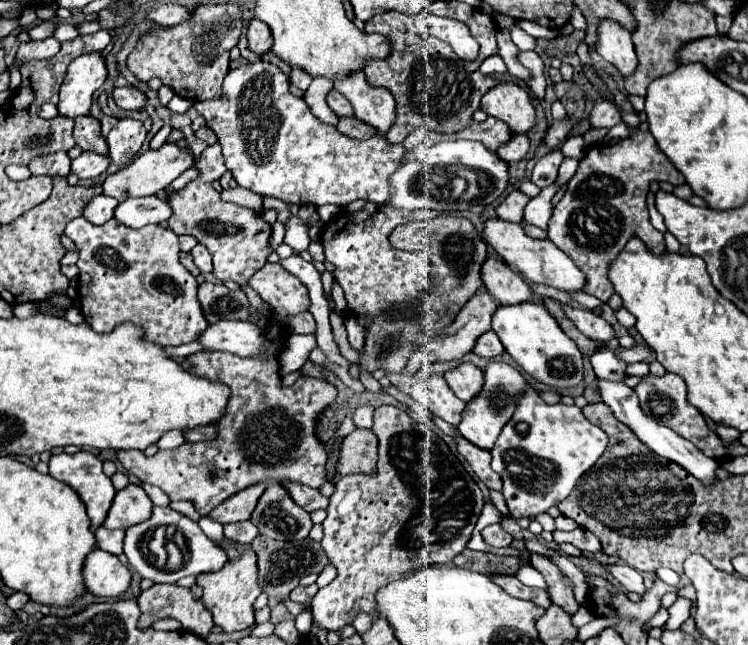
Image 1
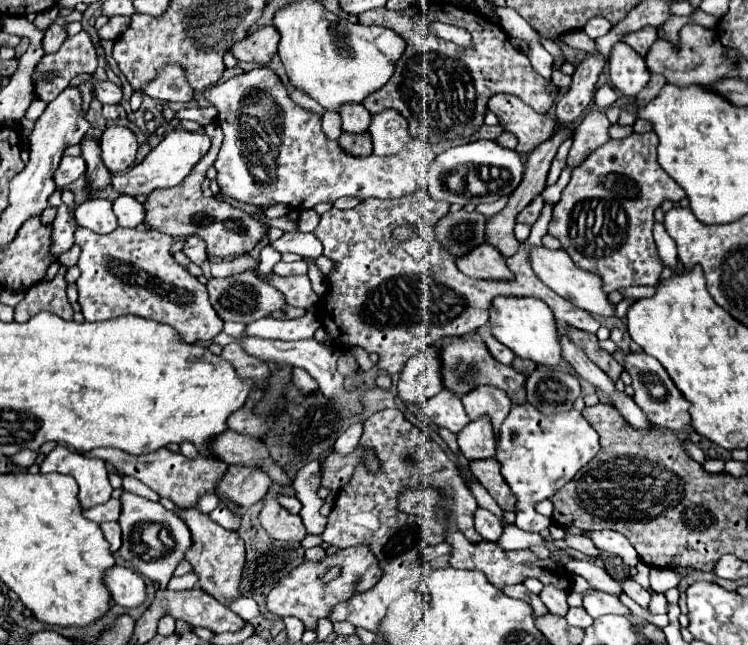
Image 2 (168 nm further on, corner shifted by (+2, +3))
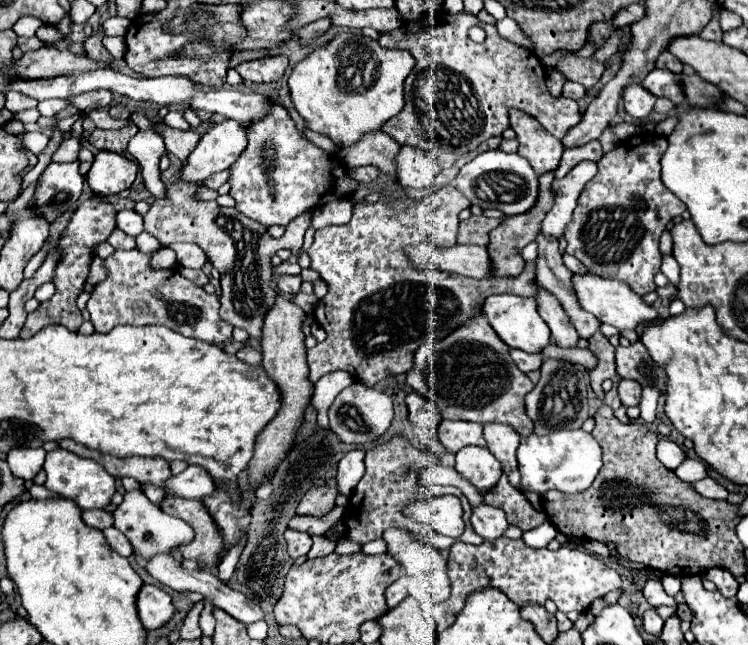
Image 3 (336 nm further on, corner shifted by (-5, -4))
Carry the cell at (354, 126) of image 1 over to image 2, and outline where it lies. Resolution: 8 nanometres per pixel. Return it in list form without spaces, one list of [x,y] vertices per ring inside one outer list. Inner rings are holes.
[[[343,131],[339,137],[339,145],[343,149],[347,149],[347,153],[353,153],[353,155],[369,155],[369,151],[373,151],[369,133],[347,133],[347,131]]]

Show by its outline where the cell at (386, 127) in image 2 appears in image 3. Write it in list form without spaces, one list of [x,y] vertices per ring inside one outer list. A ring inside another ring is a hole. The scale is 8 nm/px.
[[[402,146],[396,164],[400,168],[398,182],[414,190],[428,190],[442,170],[432,152],[412,146]]]

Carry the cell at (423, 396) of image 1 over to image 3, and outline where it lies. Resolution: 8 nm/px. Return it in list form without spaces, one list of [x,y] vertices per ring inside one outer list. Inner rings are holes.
[[[442,420],[440,422],[440,440],[442,440],[444,448],[452,454],[456,454],[464,446],[486,446],[486,440],[482,436],[482,424],[472,424],[472,422]]]

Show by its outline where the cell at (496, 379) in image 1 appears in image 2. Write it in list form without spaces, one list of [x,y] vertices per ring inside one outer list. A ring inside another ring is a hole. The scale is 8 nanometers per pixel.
[[[479,417],[477,421],[467,423],[459,433],[457,433],[457,443],[463,451],[463,455],[473,461],[473,459],[487,459],[493,457],[495,451],[495,431],[493,423],[489,417]]]

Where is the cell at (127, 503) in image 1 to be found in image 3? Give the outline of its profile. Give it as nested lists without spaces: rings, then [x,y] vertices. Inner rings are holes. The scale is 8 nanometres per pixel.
[[[84,510],[82,520],[90,528],[98,528],[98,530],[104,530],[104,528],[112,526],[112,514],[104,512],[104,510]]]

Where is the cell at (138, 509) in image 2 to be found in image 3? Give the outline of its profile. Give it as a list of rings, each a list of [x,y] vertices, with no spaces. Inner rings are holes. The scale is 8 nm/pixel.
[[[140,490],[126,492],[124,502],[112,512],[112,516],[114,516],[114,526],[130,540],[134,552],[142,554],[146,560],[158,552],[170,552],[174,546],[182,546],[188,540],[192,540],[192,528],[184,520],[172,518],[170,514],[160,510]]]

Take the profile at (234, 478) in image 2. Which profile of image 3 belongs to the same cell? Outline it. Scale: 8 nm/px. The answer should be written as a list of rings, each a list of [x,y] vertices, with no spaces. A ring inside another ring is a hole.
[[[276,294],[274,306],[264,316],[264,328],[262,328],[262,366],[266,368],[268,376],[278,384],[278,388],[282,392],[282,408],[280,408],[278,416],[258,436],[258,444],[256,444],[254,456],[252,456],[250,464],[248,464],[250,482],[254,482],[254,484],[260,478],[272,478],[276,466],[290,452],[294,436],[296,436],[298,426],[302,422],[304,410],[310,404],[312,384],[308,380],[306,346],[304,346],[304,334],[302,334],[304,318],[306,318],[306,312],[300,306],[296,306],[292,300],[282,296],[282,294]]]

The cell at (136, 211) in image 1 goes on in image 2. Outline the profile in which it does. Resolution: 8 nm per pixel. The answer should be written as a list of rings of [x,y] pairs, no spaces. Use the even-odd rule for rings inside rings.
[[[119,195],[113,201],[113,211],[121,227],[137,227],[145,221],[143,205],[135,197],[129,197],[129,195]]]

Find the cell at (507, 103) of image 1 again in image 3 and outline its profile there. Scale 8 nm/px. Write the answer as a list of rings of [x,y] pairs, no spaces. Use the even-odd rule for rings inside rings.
[[[510,112],[510,126],[518,136],[518,154],[524,156],[538,176],[558,168],[564,146],[560,140],[544,132],[536,120],[524,116],[524,112]]]

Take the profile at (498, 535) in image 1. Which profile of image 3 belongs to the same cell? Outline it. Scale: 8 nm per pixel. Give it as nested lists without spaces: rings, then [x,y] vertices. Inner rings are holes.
[[[488,504],[472,506],[470,522],[472,522],[472,528],[476,530],[476,534],[480,534],[484,540],[496,540],[508,528],[502,508],[494,508]]]

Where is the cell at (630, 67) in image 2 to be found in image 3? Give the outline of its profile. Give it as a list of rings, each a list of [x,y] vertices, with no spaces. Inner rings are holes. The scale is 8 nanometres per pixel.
[[[632,82],[626,90],[624,90],[624,108],[626,112],[632,116],[632,118],[648,118],[652,108],[654,108],[654,102],[656,98],[650,94],[650,92],[644,92],[644,88],[640,88],[638,82]]]

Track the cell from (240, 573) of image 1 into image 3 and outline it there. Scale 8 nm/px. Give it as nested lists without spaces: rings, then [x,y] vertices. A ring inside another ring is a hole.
[[[164,496],[160,508],[170,514],[186,520],[194,530],[194,540],[180,548],[184,558],[192,558],[196,562],[206,562],[208,568],[216,566],[218,552],[222,552],[222,532],[214,524],[212,516],[204,508],[200,500],[186,500],[178,496]]]

